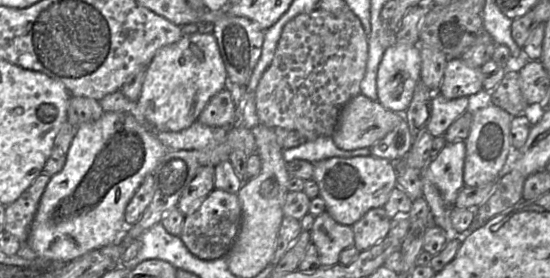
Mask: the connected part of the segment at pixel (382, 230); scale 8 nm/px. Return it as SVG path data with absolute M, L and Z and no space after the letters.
M383 207L369 210L352 225L354 246L360 252L371 248L388 235L390 223L391 219Z

